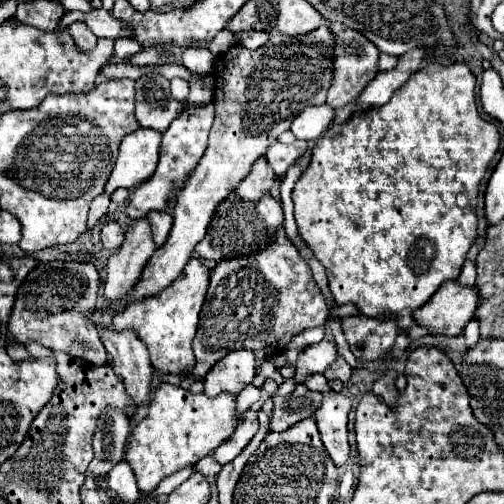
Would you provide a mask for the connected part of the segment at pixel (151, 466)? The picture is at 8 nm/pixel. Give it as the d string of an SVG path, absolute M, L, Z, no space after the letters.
M160 384L146 418L134 426L126 450L126 462L134 470L140 492L152 492L166 476L194 466L232 436L236 424L242 422L242 416L236 416L236 400L238 398L230 392L210 398L206 394L192 394L174 384Z

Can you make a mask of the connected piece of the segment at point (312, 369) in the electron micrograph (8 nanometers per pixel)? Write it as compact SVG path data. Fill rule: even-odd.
M320 340L316 344L306 346L298 354L298 364L296 364L296 376L294 376L294 380L298 384L302 384L308 376L322 374L330 364L334 364L336 358L338 358L338 352L336 352L336 344L334 342Z

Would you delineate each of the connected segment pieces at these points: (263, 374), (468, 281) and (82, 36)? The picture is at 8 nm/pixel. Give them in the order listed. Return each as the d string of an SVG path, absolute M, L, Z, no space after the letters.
M266 359L259 367L256 376L251 383L254 384L254 386L262 387L266 378L272 378L278 385L282 384L284 381L280 372L275 368L274 364L269 359Z
M466 260L464 262L464 268L462 268L460 276L458 276L458 282L462 286L474 286L474 280L476 280L476 266L474 266L474 262Z
M74 22L74 24L70 24L70 34L74 36L74 40L80 46L80 50L94 50L96 48L96 40L98 38L86 26L86 22Z

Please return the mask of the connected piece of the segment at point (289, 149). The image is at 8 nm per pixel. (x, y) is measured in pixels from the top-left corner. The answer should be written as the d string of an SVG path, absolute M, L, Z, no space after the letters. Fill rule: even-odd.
M296 140L294 144L288 144L288 146L280 144L280 142L274 142L272 150L266 152L266 160L276 174L286 174L288 166L294 164L306 152L306 148L308 146L306 146L304 140Z

